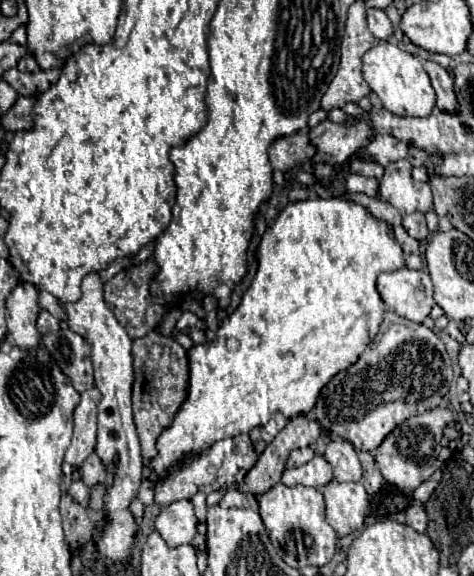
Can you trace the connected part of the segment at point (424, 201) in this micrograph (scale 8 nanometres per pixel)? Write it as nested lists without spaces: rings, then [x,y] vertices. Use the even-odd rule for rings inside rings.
[[[398,160],[394,164],[388,164],[380,180],[378,198],[388,200],[392,206],[398,208],[400,214],[428,212],[432,208],[430,186],[428,182],[418,182],[418,180],[414,184],[410,170],[412,166],[408,160]]]

